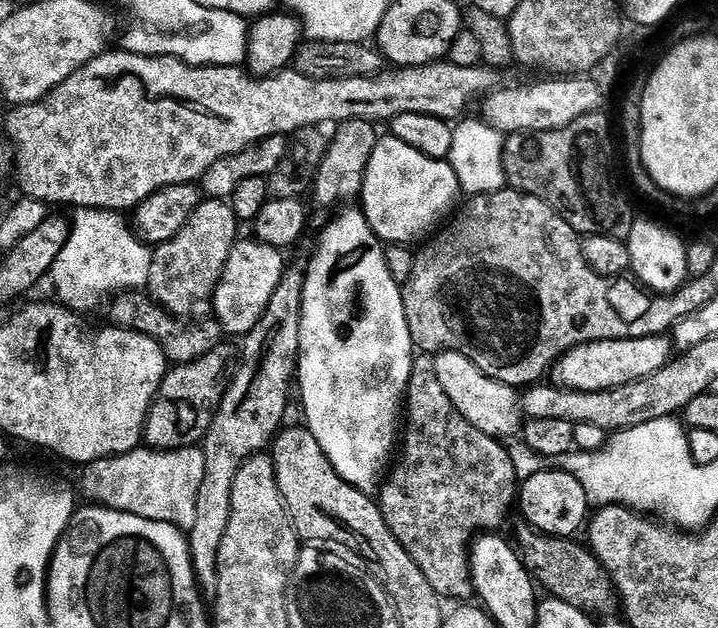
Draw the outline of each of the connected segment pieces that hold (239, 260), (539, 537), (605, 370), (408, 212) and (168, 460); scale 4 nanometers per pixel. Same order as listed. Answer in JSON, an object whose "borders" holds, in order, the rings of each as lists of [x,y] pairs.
{"borders":[[[[241,239],[237,243],[216,292],[214,316],[229,337],[244,338],[258,326],[286,273],[285,253],[259,239],[256,240]]],[[[523,526],[516,532],[515,543],[518,545],[520,559],[528,571],[532,573],[532,579],[541,589],[544,588],[549,597],[557,600],[565,600],[574,606],[585,610],[592,608],[604,608],[608,599],[613,599],[614,589],[612,579],[608,572],[598,562],[598,558],[592,553],[592,549],[579,544],[579,539],[565,538],[563,536],[548,536],[531,526]]],[[[662,335],[633,340],[599,340],[594,344],[583,344],[557,362],[554,369],[555,383],[561,388],[579,392],[601,392],[638,382],[642,378],[650,378],[650,374],[658,374],[674,359],[672,344],[668,339],[667,335]]],[[[388,134],[386,138],[377,139],[376,149],[370,158],[370,166],[366,170],[360,202],[362,211],[370,222],[371,228],[379,239],[391,244],[408,244],[416,241],[420,236],[429,234],[437,229],[442,218],[449,212],[456,198],[461,195],[460,183],[454,174],[451,164],[447,160],[435,160],[418,150],[414,146],[406,146],[397,136]]],[[[141,446],[121,456],[107,456],[87,465],[84,492],[93,505],[113,508],[154,522],[173,524],[181,530],[195,529],[198,522],[198,498],[206,478],[203,447],[179,448],[176,452],[158,452]]]]}

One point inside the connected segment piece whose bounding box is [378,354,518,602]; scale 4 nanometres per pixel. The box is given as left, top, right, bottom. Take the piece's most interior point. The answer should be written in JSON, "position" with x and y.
{"position":[454,483]}

